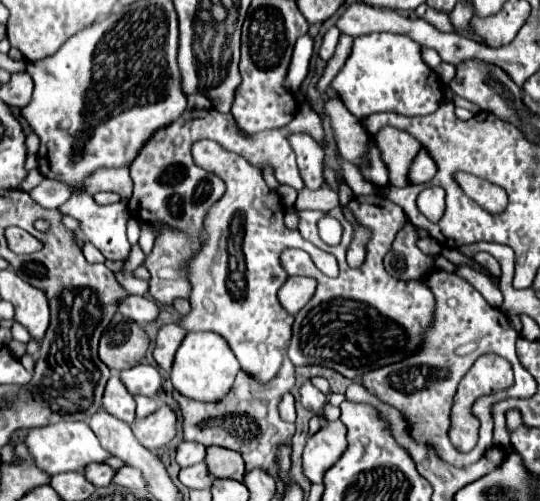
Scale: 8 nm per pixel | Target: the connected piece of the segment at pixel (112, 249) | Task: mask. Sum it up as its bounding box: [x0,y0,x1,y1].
[59,191,131,261]

